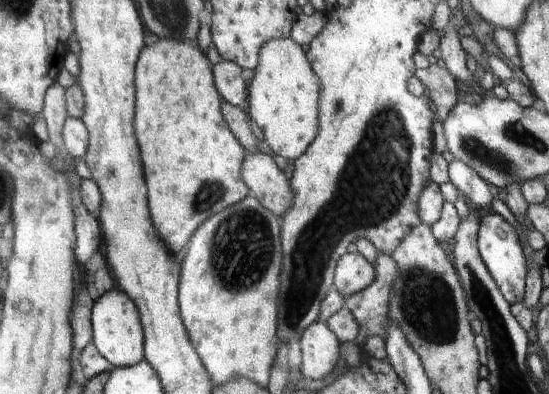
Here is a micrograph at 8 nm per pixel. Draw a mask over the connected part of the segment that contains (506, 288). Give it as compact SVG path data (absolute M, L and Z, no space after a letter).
M495 212L483 214L479 224L477 248L485 262L486 269L492 274L502 297L509 304L520 303L523 298L524 282L527 280L526 274L529 273L528 264L526 264L526 258L524 258L522 248L518 244L518 236L516 236L514 228Z

